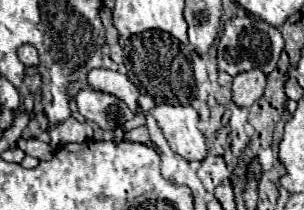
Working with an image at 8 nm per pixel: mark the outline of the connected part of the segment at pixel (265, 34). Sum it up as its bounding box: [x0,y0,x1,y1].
[218,16,284,76]

